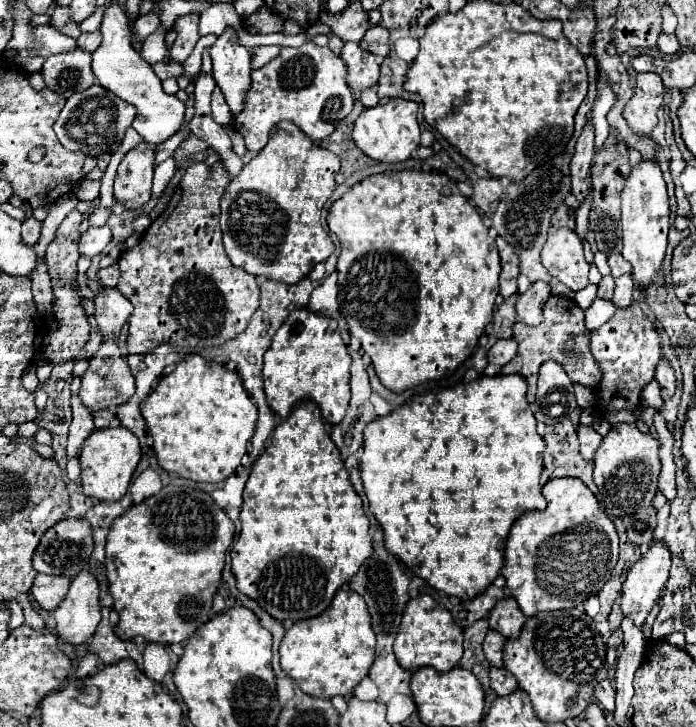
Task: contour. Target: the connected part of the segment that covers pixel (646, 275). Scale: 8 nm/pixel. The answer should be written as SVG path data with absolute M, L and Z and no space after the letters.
M640 158L638 166L630 168L630 174L622 190L622 228L624 228L624 250L622 256L632 264L632 272L642 290L646 290L648 280L652 282L654 274L662 266L668 238L670 208L666 196L666 182L662 178L660 166L656 160Z

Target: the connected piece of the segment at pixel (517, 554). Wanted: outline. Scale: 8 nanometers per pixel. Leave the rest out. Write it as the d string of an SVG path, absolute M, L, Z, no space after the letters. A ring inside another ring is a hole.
M552 478L544 484L542 494L548 502L544 512L522 514L508 536L504 568L499 575L506 580L512 596L526 616L536 616L544 610L570 610L584 604L592 594L598 594L608 582L618 560L618 534L612 520L606 516L596 496L578 478Z

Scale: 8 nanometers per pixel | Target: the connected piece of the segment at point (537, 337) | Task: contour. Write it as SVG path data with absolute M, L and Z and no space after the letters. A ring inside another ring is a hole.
M550 296L544 306L544 320L538 326L526 326L522 322L516 322L514 324L514 340L518 342L518 354L516 354L516 358L512 358L512 362L508 362L500 370L500 374L520 374L526 378L528 404L534 402L534 384L536 384L538 368L548 358L552 358L560 366L564 366L566 374L574 376L572 380L576 384L582 384L588 388L598 388L602 372L600 372L600 366L594 360L590 346L588 346L590 332L584 326L584 312L576 306L574 300L564 298L564 296Z

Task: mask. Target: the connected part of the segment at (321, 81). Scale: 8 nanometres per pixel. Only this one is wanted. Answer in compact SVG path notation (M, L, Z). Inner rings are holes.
M308 42L298 48L282 48L282 52L272 62L252 72L252 88L246 94L246 108L236 116L234 126L244 136L246 148L250 152L260 152L268 142L270 128L274 128L282 120L294 122L308 138L312 138L314 142L320 142L336 130L336 126L352 112L352 106L354 106L354 98L346 82L344 60L336 56L328 46L316 46Z

